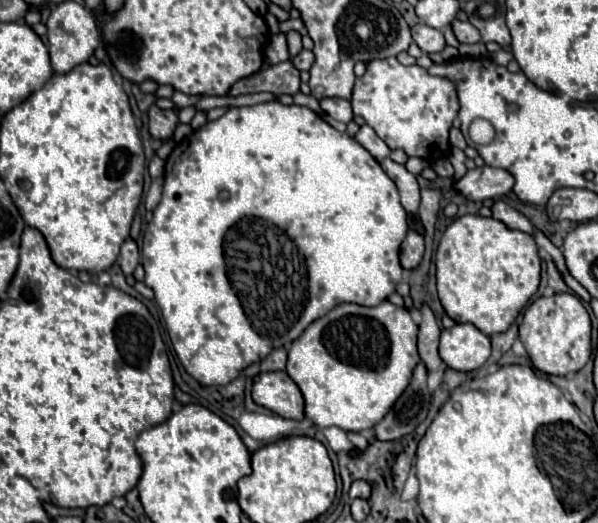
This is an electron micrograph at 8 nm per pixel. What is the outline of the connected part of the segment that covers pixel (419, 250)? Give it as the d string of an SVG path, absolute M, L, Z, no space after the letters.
M410 230L400 248L400 264L404 270L416 270L424 254L424 240L418 232Z

